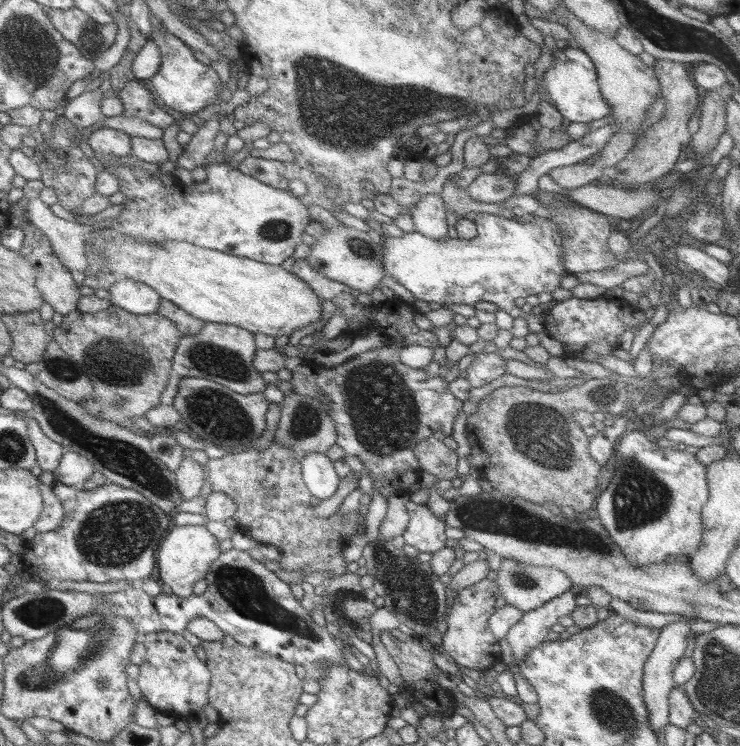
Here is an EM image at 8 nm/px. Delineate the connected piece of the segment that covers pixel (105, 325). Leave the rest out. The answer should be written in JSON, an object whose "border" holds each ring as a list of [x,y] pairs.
{"border":[[[110,305],[106,310],[97,313],[81,313],[78,309],[63,316],[60,325],[53,329],[53,339],[60,348],[79,363],[92,381],[93,397],[82,401],[82,405],[94,418],[108,420],[122,428],[138,427],[136,420],[160,402],[160,396],[168,384],[172,373],[172,359],[176,345],[181,337],[178,327],[164,315],[137,315],[120,307]]]}

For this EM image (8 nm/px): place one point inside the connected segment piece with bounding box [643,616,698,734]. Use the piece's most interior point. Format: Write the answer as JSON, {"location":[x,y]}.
{"location":[658,682]}

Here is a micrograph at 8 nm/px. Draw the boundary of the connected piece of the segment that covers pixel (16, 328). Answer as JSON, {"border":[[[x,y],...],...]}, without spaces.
{"border":[[[24,311],[1,317],[11,334],[9,354],[16,360],[16,364],[23,367],[31,362],[40,362],[51,339],[40,311]]]}

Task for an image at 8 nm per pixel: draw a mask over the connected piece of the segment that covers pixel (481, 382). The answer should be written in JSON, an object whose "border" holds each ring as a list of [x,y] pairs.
{"border":[[[479,353],[472,356],[471,363],[466,366],[466,380],[471,388],[480,388],[504,373],[506,360],[498,353]]]}

